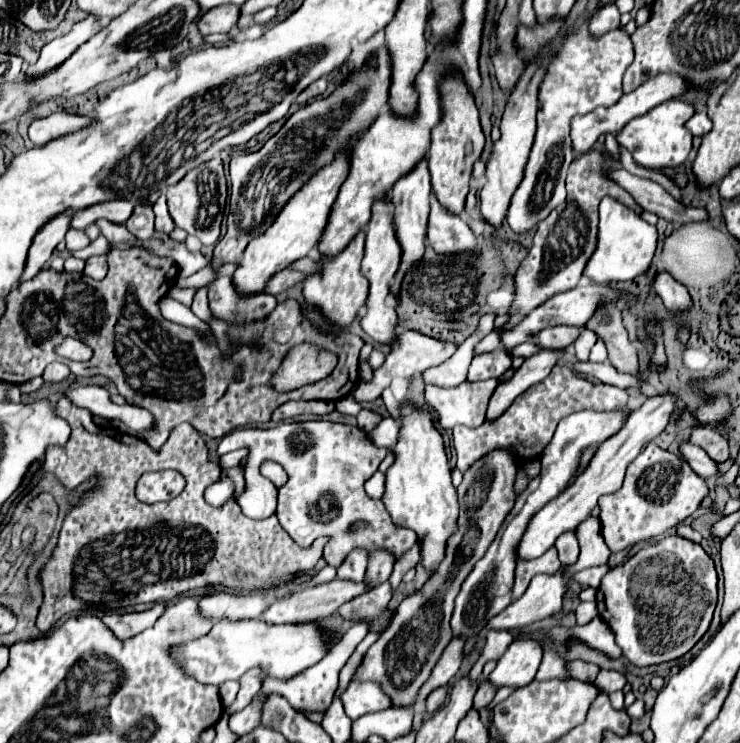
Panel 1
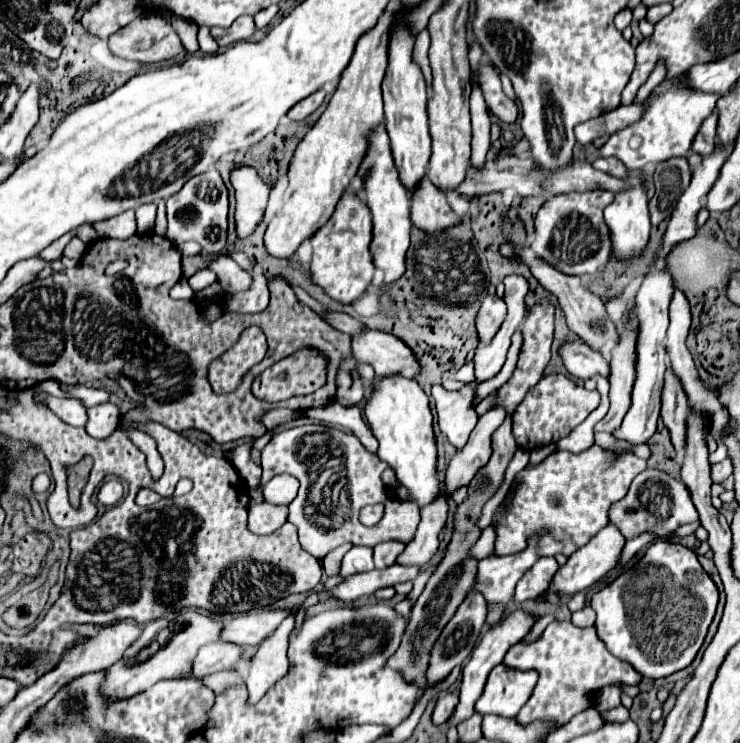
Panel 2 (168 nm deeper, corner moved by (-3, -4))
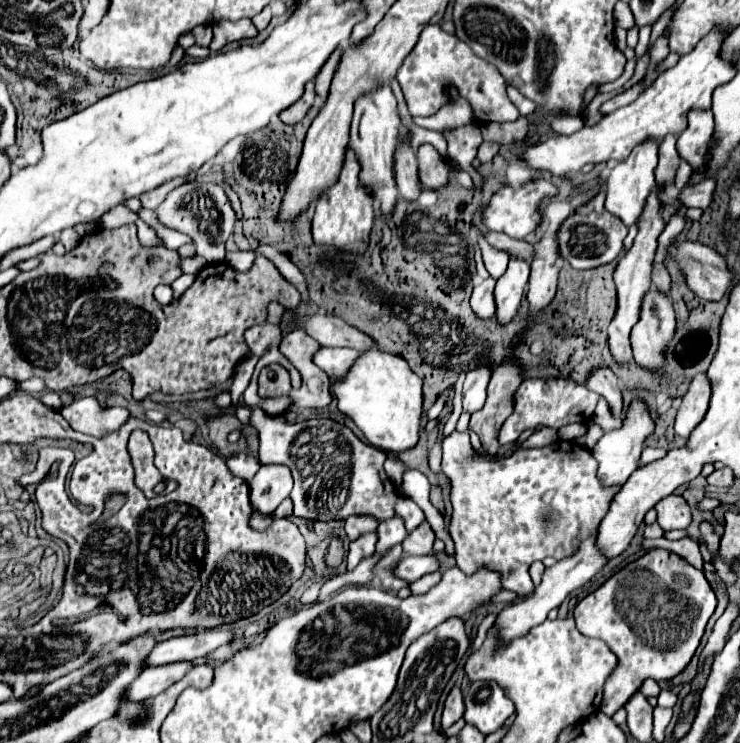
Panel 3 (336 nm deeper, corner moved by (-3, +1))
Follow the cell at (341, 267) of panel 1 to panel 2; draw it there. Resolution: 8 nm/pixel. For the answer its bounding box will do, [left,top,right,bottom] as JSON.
[311,188,373,304]

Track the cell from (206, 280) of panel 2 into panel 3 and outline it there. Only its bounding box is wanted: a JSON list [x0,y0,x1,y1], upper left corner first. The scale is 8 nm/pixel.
[171,275,195,303]

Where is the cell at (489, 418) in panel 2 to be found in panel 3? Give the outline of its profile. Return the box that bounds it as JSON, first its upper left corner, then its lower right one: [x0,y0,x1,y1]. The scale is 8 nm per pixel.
[403,521,435,555]

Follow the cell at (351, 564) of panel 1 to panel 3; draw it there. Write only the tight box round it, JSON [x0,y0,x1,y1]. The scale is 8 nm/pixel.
[347,531,377,569]

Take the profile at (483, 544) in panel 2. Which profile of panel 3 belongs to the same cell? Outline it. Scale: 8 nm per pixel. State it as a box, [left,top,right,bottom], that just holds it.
[411,571,441,595]

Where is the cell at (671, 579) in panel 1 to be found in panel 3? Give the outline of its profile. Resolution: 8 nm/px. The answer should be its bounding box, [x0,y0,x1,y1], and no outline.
[573,549,717,717]

